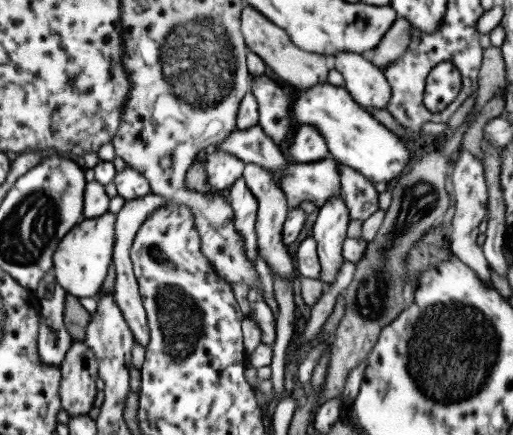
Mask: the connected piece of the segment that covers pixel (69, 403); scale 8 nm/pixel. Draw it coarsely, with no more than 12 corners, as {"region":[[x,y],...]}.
{"region":[[74,340],[58,368],[62,409],[88,415],[98,391],[98,363]]}

